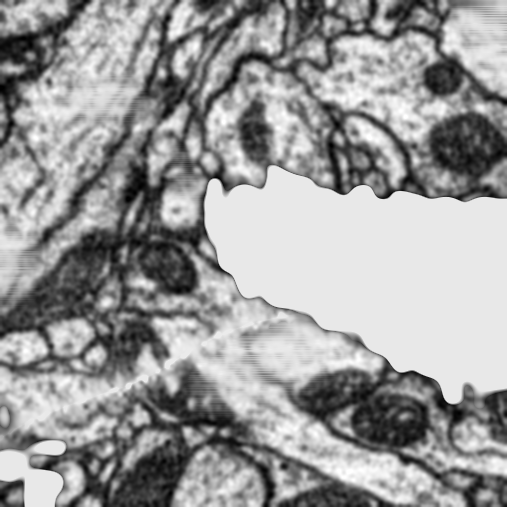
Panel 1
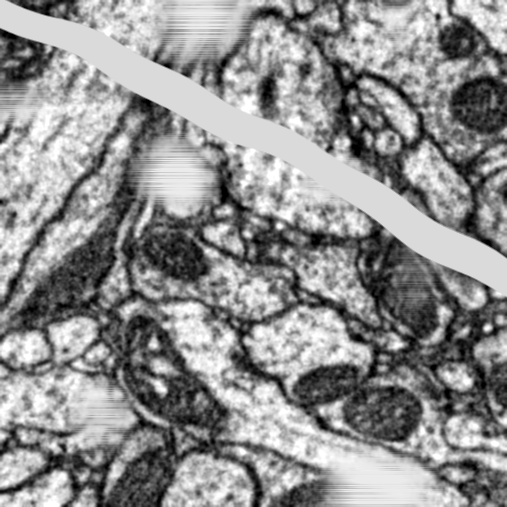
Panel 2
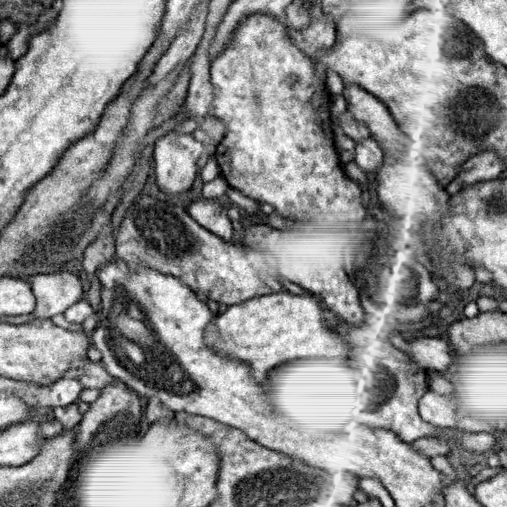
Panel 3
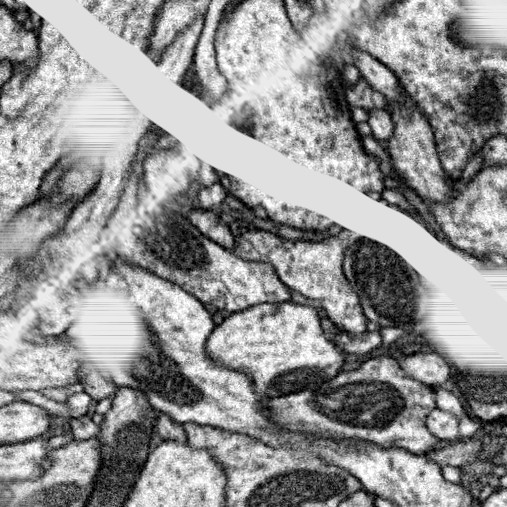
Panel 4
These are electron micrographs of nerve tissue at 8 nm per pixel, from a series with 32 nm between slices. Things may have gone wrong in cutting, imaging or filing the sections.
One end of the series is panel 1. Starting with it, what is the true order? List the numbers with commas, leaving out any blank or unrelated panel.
1, 2, 3, 4

